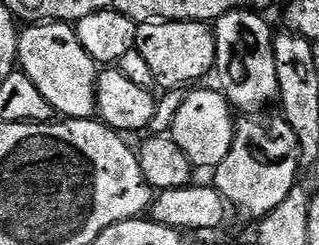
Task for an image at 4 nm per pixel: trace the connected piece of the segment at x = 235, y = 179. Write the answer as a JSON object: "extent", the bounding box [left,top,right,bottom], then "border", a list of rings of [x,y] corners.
{"extent":[213,115,301,219],"border":[[[243,115],[235,122],[233,147],[229,155],[213,170],[215,189],[243,217],[262,219],[268,217],[297,187],[295,181],[301,170],[299,144],[293,127],[283,116],[263,117],[267,115]]]}

